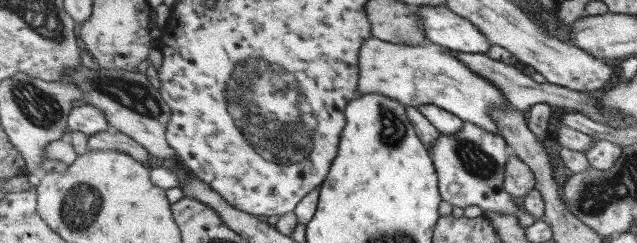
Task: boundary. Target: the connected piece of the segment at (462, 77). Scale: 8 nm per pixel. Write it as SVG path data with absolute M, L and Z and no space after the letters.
M374 36L365 40L359 54L359 90L366 94L382 94L407 107L420 108L424 104L434 104L456 114L462 122L470 122L497 134L496 125L490 121L490 110L508 107L500 89L490 80L478 76L455 56L455 51L439 44L426 42L420 45L396 44L380 40Z

